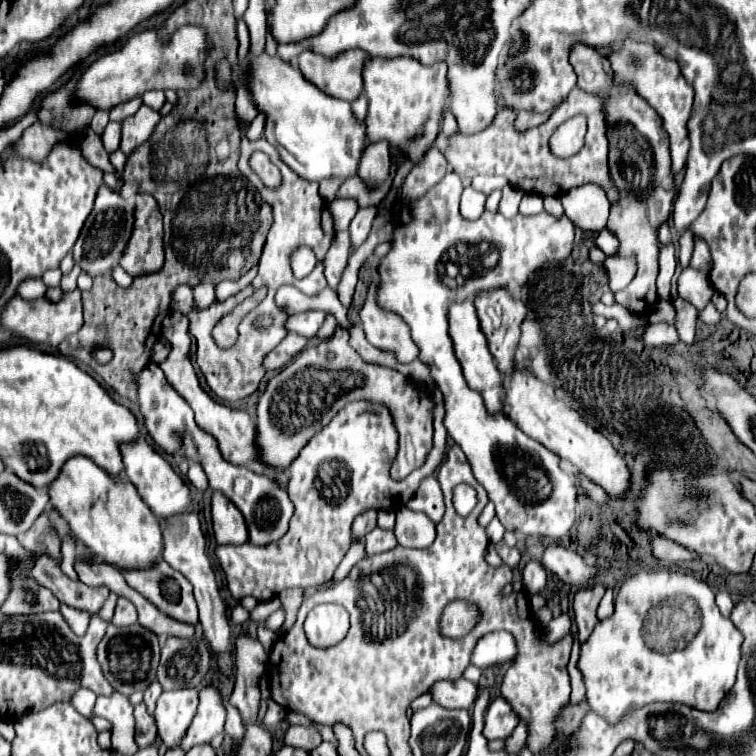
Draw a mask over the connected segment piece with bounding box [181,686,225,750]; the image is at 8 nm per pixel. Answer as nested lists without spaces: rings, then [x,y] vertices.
[[[205,686],[199,692],[199,710],[181,742],[183,750],[189,750],[197,744],[209,742],[215,734],[223,732],[223,724],[225,724],[225,702],[223,702],[223,694],[213,688],[213,686]]]

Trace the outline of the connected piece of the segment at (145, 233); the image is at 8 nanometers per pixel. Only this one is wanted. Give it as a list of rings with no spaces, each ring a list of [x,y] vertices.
[[[149,194],[135,198],[135,222],[127,248],[121,258],[121,268],[131,274],[157,272],[163,266],[163,226],[161,212]]]

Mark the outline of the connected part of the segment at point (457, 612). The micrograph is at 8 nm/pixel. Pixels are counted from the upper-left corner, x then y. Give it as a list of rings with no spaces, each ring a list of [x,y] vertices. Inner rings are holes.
[[[451,602],[441,616],[441,630],[445,636],[459,638],[467,632],[467,620],[477,620],[479,610],[467,602]]]

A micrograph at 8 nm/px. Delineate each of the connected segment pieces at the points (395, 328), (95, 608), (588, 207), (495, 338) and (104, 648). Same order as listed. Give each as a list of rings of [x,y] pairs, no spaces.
[[[375,280],[361,310],[361,326],[373,346],[381,350],[393,350],[399,362],[413,362],[419,358],[419,348],[411,340],[407,324],[399,316],[387,314],[387,310],[379,310],[375,304]]]
[[[37,556],[37,562],[35,562],[31,576],[41,586],[49,588],[61,604],[67,604],[67,606],[77,608],[77,610],[85,610],[91,616],[99,612],[99,608],[103,606],[103,602],[109,596],[109,590],[103,586],[91,588],[91,586],[85,586],[83,582],[69,580],[61,572],[61,568],[55,564],[55,560],[51,560],[47,556]]]
[[[587,184],[561,196],[565,214],[585,232],[601,232],[607,224],[609,202],[603,190],[595,184]]]
[[[495,288],[495,290],[487,290],[487,292],[479,292],[475,296],[475,308],[477,308],[481,330],[487,338],[487,344],[489,344],[489,352],[493,354],[499,372],[509,376],[515,366],[513,354],[515,354],[515,346],[519,342],[519,326],[525,320],[527,306],[521,300],[511,298],[507,288]]]
[[[111,624],[107,634],[103,636],[103,642],[99,644],[97,658],[105,678],[117,692],[125,696],[131,696],[133,692],[145,692],[147,686],[155,680],[155,672],[159,664],[157,636],[139,624],[127,626],[127,628],[117,628]]]

